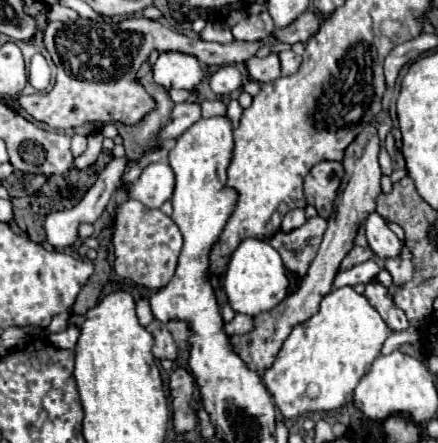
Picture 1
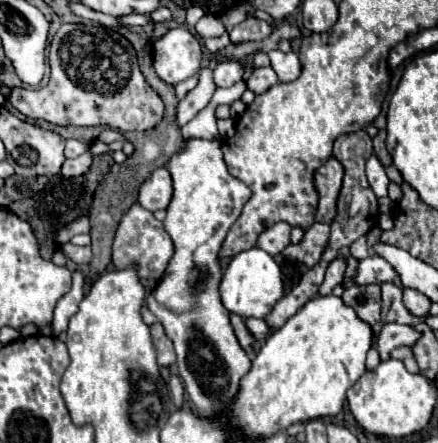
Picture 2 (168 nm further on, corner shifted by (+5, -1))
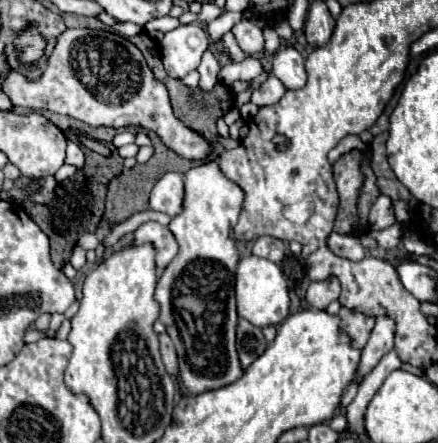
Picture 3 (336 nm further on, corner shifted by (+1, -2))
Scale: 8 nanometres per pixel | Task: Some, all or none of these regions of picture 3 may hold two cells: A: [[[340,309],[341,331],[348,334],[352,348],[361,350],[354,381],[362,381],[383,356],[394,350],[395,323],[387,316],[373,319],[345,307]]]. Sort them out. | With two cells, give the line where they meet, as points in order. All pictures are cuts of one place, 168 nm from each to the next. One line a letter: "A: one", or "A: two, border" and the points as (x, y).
A: two, border (376, 319), (369, 334), (362, 349)

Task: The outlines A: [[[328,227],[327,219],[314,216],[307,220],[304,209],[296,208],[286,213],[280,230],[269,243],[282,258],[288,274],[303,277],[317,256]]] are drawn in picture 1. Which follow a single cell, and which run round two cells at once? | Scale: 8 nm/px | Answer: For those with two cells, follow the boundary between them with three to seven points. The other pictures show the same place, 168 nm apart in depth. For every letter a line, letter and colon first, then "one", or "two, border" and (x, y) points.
A: two, border (307, 221), (287, 232), (279, 231)

